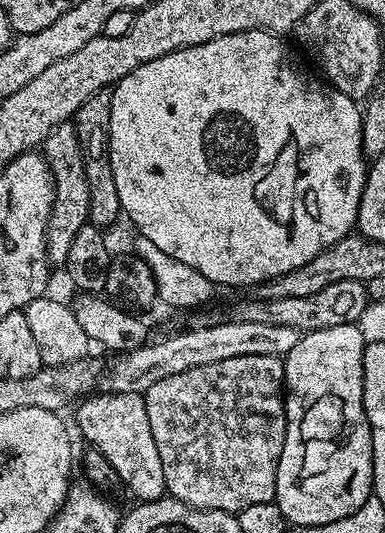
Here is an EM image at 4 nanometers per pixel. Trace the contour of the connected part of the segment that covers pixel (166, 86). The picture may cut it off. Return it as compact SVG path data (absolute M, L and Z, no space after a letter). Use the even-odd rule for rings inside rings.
M260 29L209 39L209 43L178 49L169 55L161 55L161 59L153 59L149 63L137 67L137 71L129 71L129 75L121 78L111 89L109 151L111 152L113 183L117 183L120 210L125 214L125 217L128 217L139 228L137 230L138 236L149 239L149 243L154 243L156 247L161 247L161 251L165 251L165 255L173 255L173 259L178 259L179 262L185 263L189 267L197 267L197 271L201 271L201 275L205 275L205 279L209 279L217 287L223 287L223 285L252 285L252 287L258 287L265 281L275 281L289 271L297 271L297 267L305 267L305 263L309 263L309 259L321 255L321 251L325 251L333 243L337 243L343 237L348 236L356 228L359 220L359 204L361 203L363 188L367 185L367 170L369 168L368 158L363 151L363 115L360 106L349 95L345 95L334 89L332 85L327 84L326 80L320 79L318 76L315 76L316 78L307 77L302 63L291 54L290 47L283 41L286 40L282 36L266 33Z

